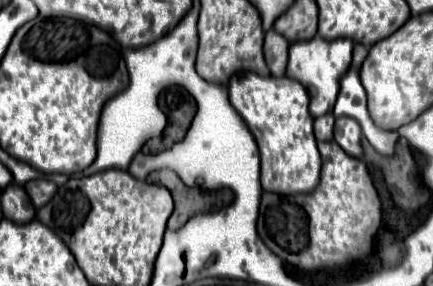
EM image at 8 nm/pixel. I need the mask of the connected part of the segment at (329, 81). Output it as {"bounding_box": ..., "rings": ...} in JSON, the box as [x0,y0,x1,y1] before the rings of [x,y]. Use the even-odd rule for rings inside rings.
{"bounding_box":[286,35,354,117],"rings":[[[318,35],[310,41],[296,41],[290,45],[286,77],[298,79],[306,87],[306,91],[310,95],[312,117],[320,117],[320,115],[326,115],[332,111],[336,97],[338,97],[338,89],[340,89],[340,77],[352,63],[352,47],[354,47],[354,43],[350,39],[326,41],[326,39],[320,39]]]}

